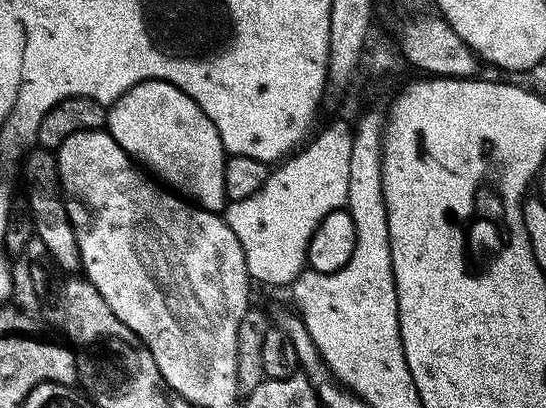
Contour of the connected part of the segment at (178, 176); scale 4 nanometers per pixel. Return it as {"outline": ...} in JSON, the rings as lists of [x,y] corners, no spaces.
{"outline":[[[148,80],[139,82],[127,90],[114,104],[107,108],[107,131],[128,156],[138,165],[144,166],[158,181],[164,182],[172,191],[194,203],[198,208],[220,213],[226,207],[225,198],[225,162],[227,153],[215,130],[215,122],[199,110],[199,106],[179,86],[166,80]]]}

